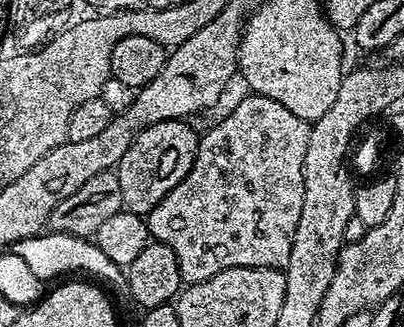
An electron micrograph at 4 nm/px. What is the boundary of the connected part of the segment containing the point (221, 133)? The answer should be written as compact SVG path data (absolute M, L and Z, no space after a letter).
M246 95L246 98L219 125L214 125L207 133L201 134L198 154L188 175L183 181L176 183L176 187L172 187L172 191L168 191L168 195L146 217L151 238L163 241L165 245L172 247L172 251L176 251L176 263L180 263L183 282L203 281L232 267L285 270L288 259L292 255L292 239L296 235L296 223L300 223L300 207L304 207L304 154L308 152L310 126L311 122L300 119L300 115L292 115L292 111L288 111L288 107L282 106L281 103L276 103L276 99Z

